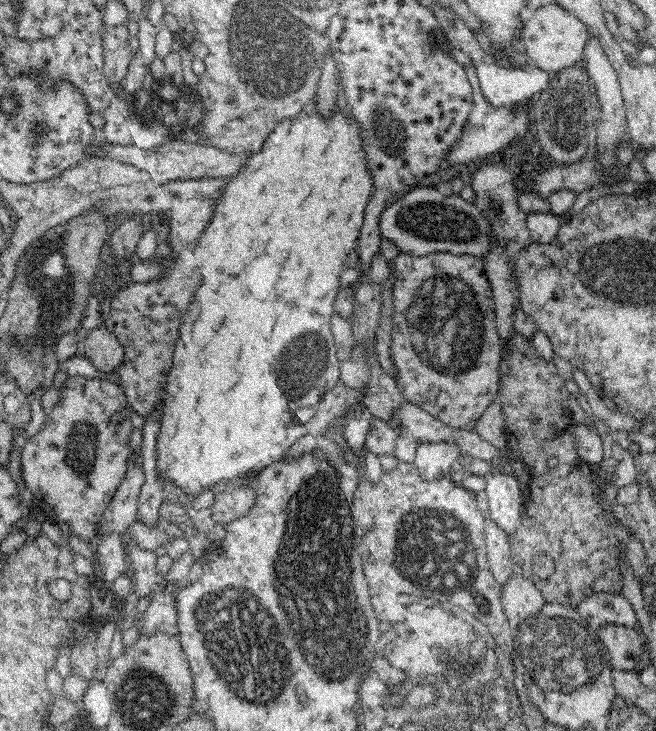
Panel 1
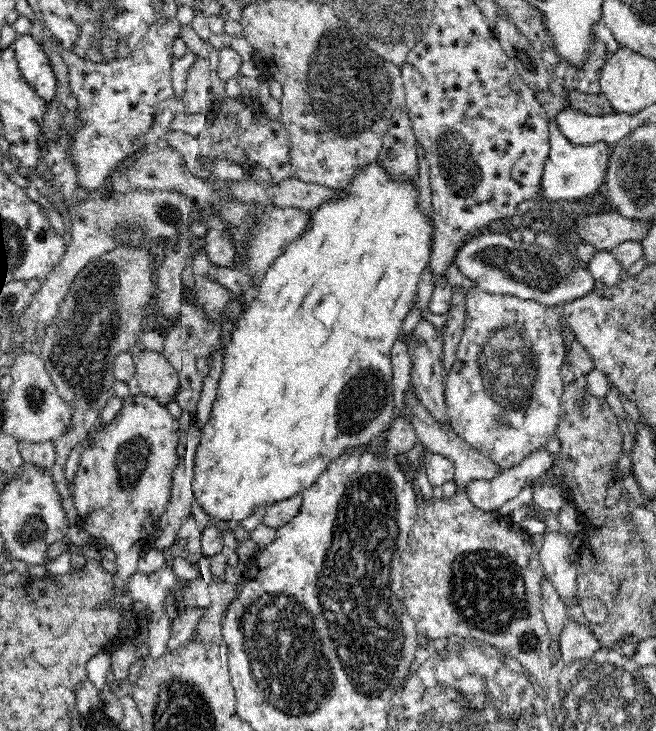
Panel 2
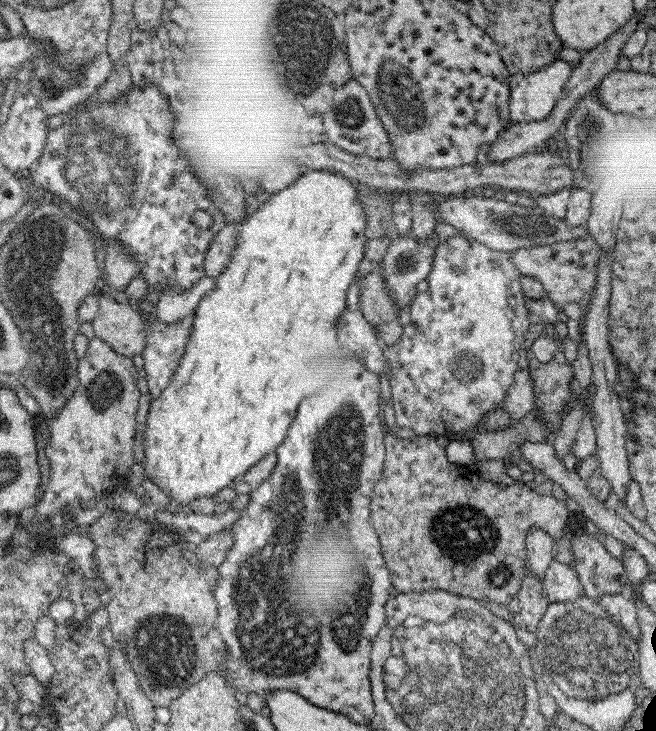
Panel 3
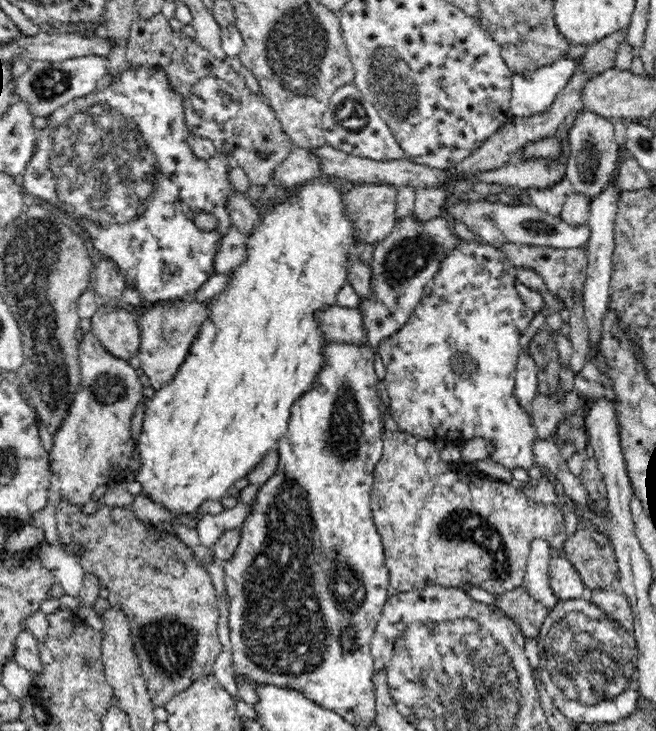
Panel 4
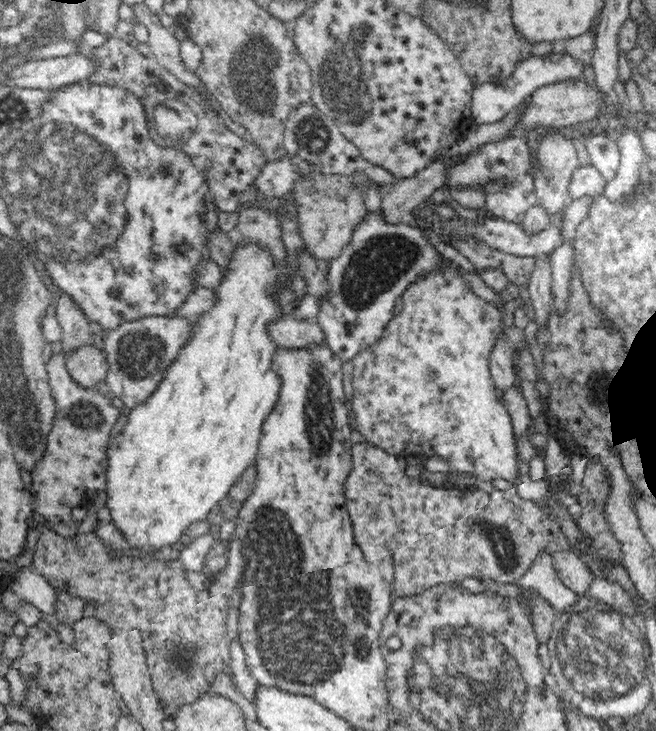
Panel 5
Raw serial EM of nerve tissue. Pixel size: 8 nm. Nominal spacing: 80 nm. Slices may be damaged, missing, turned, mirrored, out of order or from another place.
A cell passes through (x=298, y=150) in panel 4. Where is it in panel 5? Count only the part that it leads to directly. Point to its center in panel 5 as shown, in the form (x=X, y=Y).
(x=278, y=178)

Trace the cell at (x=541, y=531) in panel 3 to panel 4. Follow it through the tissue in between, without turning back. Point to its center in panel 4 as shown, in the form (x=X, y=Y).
(x=537, y=581)

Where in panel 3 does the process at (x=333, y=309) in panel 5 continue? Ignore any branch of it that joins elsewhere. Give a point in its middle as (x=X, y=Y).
(x=407, y=262)

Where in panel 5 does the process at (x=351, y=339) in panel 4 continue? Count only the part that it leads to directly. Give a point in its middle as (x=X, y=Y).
(x=291, y=334)

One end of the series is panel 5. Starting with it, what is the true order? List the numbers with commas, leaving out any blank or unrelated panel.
5, 4, 3, 2, 1

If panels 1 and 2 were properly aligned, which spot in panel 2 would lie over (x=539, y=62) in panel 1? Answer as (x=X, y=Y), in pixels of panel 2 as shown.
(x=616, y=109)

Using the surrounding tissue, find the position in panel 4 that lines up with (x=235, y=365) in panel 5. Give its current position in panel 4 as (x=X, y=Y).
(x=264, y=345)

